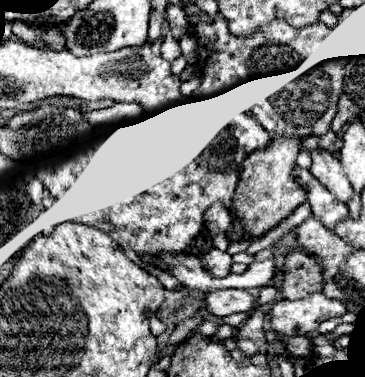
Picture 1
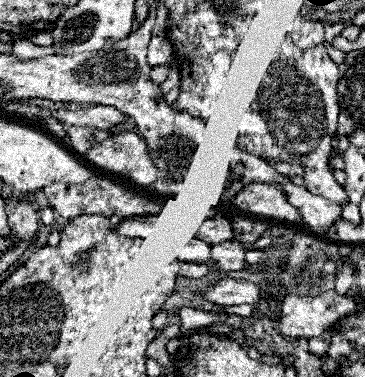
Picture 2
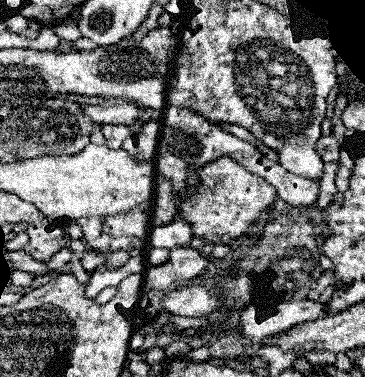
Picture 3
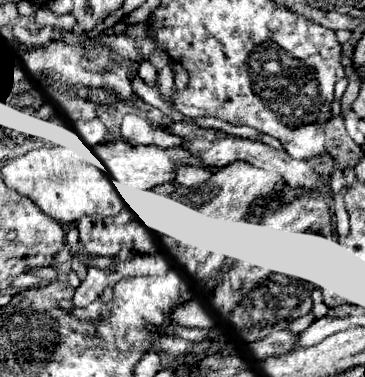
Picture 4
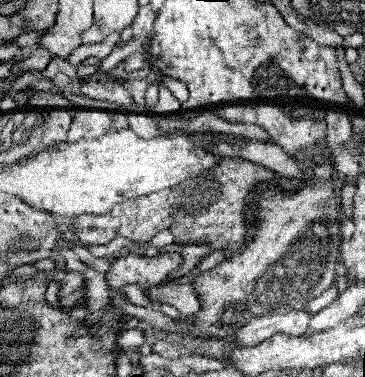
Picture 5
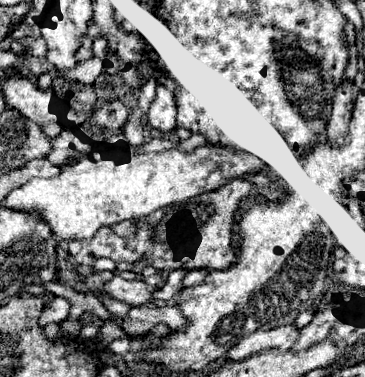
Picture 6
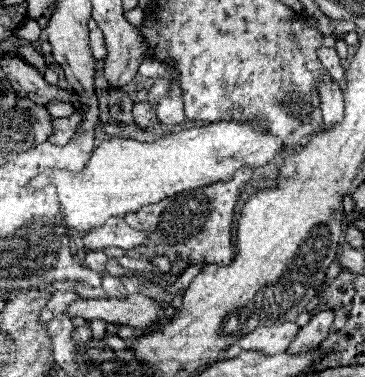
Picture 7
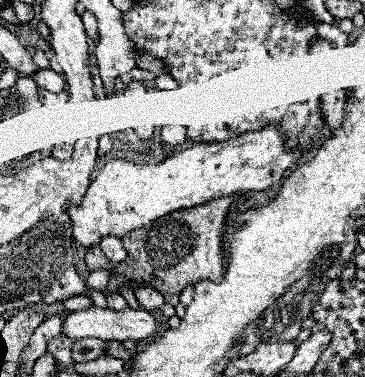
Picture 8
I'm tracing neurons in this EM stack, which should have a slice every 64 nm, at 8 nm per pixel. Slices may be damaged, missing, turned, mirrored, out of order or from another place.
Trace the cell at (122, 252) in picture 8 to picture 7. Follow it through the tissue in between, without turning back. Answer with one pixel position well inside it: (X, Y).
(116, 233)

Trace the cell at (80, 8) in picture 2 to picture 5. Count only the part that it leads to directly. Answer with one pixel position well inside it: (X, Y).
(115, 8)

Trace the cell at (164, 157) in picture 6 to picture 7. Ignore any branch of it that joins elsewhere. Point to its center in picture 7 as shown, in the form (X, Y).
(124, 174)

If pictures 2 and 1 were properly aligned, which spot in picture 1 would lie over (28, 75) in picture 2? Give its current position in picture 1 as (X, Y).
(48, 73)

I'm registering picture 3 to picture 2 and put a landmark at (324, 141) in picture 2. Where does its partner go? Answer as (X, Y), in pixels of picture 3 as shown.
(313, 122)

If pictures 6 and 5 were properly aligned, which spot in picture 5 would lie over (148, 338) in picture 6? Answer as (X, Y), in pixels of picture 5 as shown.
(154, 316)

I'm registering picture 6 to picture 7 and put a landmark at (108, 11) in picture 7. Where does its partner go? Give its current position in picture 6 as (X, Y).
(104, 16)

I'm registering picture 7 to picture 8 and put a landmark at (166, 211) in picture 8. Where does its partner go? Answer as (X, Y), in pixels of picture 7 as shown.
(175, 192)

